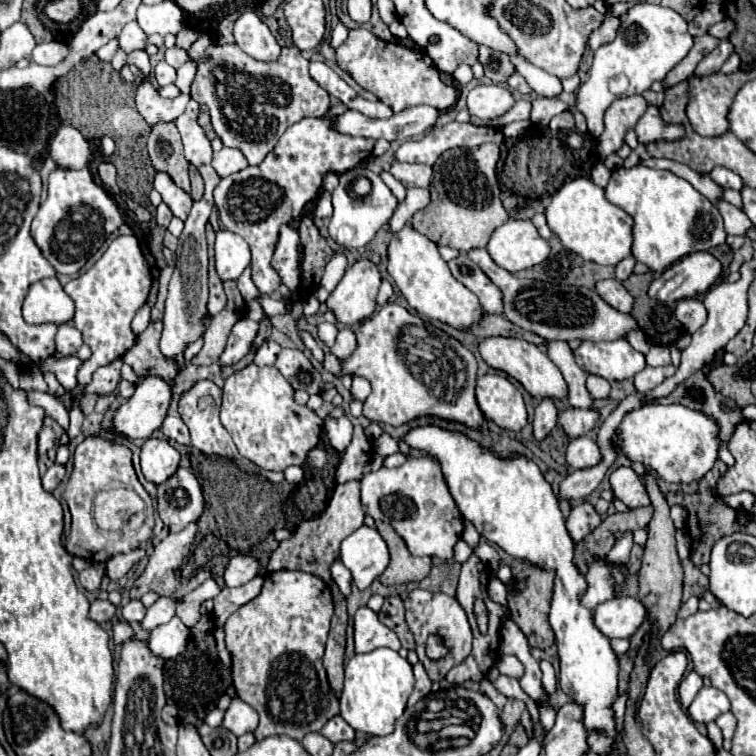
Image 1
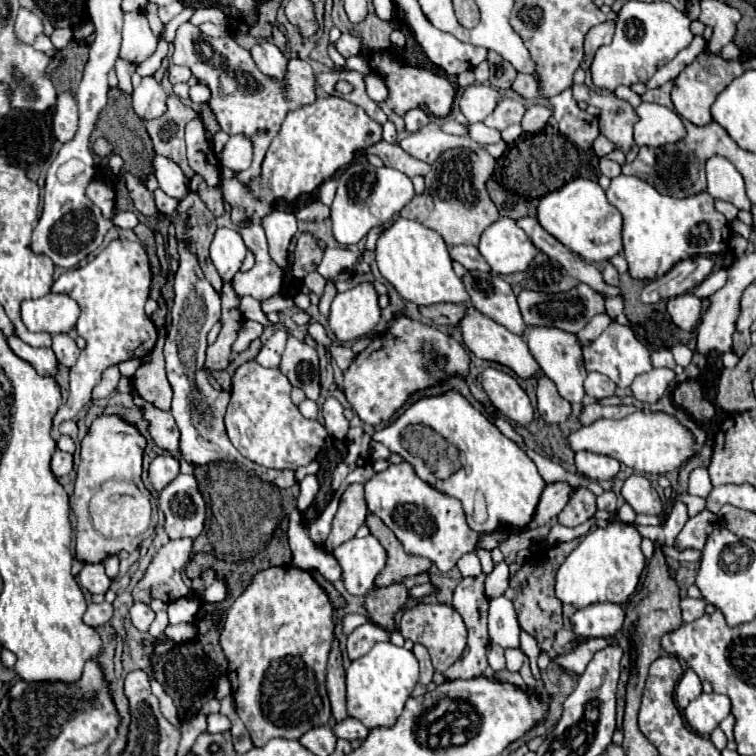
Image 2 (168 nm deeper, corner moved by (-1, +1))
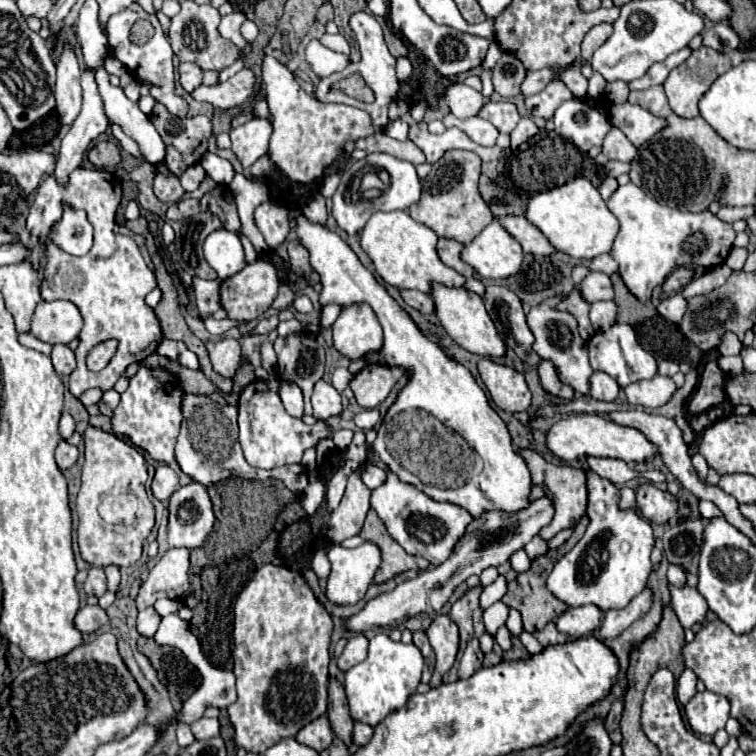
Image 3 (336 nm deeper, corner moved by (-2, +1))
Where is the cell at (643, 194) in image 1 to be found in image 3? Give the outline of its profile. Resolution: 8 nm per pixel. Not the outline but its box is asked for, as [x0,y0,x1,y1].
[607,183,735,301]

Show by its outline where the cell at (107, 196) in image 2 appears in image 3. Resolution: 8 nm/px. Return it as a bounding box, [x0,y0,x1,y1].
[13,151,163,397]

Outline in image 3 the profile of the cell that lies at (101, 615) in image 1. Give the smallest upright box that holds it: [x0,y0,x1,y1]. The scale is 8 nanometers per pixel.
[73,605,109,633]

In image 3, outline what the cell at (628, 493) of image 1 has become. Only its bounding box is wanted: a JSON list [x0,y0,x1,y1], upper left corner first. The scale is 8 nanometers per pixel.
[637,483,679,525]

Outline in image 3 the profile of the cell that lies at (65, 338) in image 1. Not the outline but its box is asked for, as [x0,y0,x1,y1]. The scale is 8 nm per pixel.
[51,345,75,377]

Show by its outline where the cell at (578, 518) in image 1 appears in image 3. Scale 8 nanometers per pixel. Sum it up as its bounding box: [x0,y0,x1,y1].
[517,449,587,541]

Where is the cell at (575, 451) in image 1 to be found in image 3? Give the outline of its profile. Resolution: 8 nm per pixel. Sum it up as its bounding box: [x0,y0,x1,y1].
[587,457,637,485]

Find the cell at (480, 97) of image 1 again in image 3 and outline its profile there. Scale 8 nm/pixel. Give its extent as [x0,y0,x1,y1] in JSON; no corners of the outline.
[443,83,483,119]

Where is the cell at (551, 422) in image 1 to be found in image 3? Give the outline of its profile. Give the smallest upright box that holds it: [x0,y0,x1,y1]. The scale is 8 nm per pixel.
[539,359,575,401]

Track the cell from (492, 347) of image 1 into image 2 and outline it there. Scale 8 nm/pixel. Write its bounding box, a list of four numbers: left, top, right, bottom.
[460,307,540,379]

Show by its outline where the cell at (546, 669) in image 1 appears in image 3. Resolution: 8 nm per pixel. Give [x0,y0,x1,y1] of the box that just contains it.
[519,631,543,653]

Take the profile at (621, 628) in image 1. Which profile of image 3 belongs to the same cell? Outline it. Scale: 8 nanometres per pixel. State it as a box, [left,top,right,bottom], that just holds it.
[555,605,601,639]

